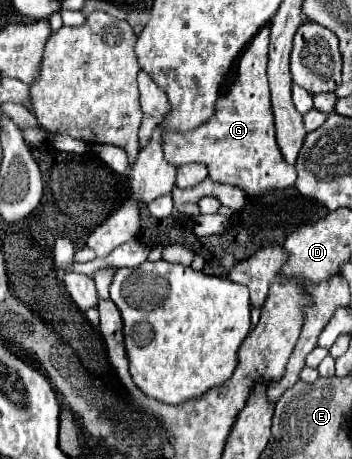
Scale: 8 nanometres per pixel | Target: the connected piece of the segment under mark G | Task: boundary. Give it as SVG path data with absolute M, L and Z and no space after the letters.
M263 26L255 38L249 42L249 46L243 50L239 62L237 62L237 78L231 84L229 92L225 92L221 98L217 98L215 114L209 118L209 122L201 124L195 130L187 132L165 132L161 136L163 144L163 154L165 160L171 162L173 166L183 166L183 164L205 164L209 168L209 178L213 182L223 182L237 186L245 190L247 194L261 194L265 190L277 190L277 188L289 188L297 180L295 166L289 166L275 142L275 122L273 122L273 110L271 110L271 100L269 100L269 82L267 82L267 50L269 50L269 26Z

